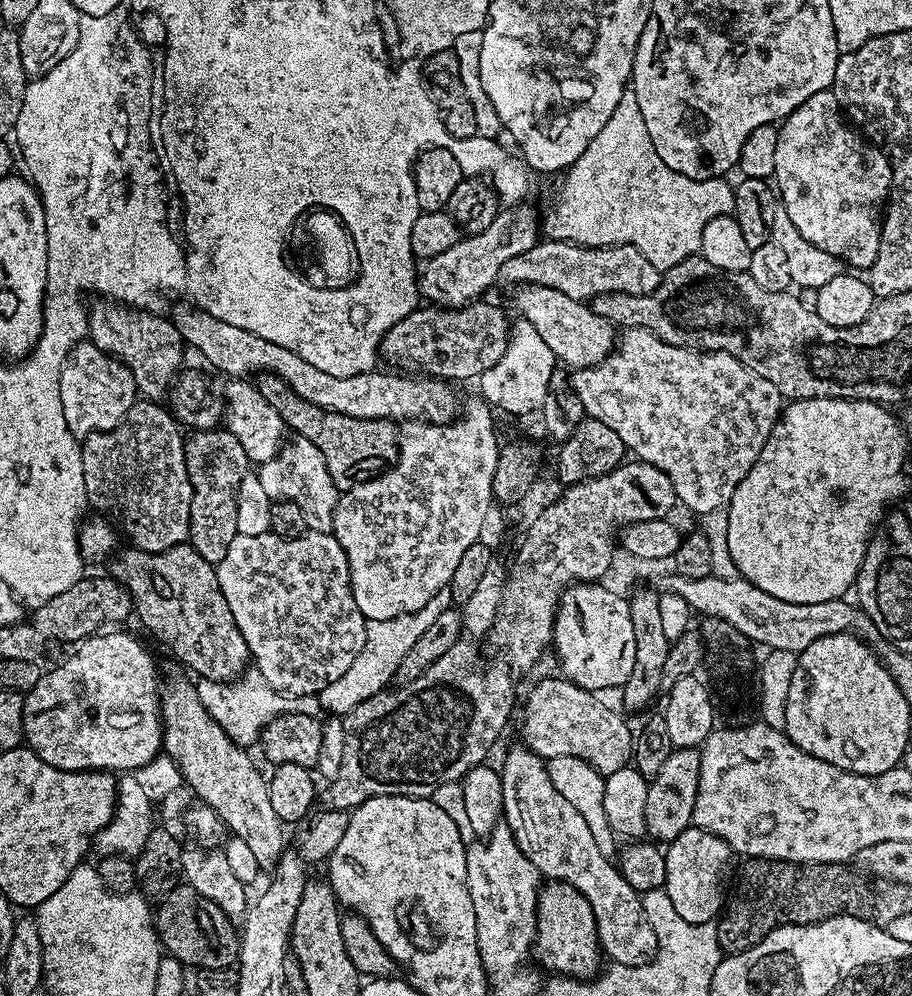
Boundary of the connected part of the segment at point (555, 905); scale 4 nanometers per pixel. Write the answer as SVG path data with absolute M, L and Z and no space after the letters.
M548 882L541 887L540 897L536 900L534 960L545 973L576 976L580 980L589 979L601 971L602 949L600 939L596 937L596 919L590 902L586 902L574 886Z

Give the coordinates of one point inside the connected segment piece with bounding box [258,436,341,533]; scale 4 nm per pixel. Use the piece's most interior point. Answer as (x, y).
(298, 474)

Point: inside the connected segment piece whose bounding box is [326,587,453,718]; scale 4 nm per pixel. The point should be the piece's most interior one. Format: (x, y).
(387, 641)

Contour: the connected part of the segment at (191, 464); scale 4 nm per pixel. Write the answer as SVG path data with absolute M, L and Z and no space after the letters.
M226 430L192 432L184 441L184 457L190 486L193 488L188 540L194 551L215 566L222 562L222 558L226 558L226 550L237 536L236 493L244 476L249 475L250 461L238 438Z

